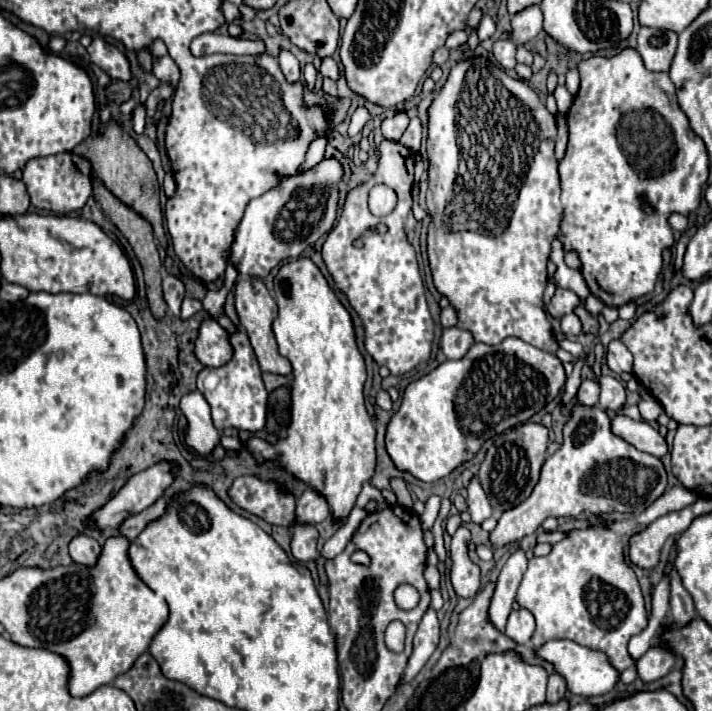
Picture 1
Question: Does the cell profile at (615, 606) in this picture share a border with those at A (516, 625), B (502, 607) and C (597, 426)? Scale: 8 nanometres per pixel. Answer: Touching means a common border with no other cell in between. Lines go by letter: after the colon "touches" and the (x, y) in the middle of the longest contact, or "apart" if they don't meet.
A: touches (534, 621)
B: touches (521, 579)
C: touches (645, 509)

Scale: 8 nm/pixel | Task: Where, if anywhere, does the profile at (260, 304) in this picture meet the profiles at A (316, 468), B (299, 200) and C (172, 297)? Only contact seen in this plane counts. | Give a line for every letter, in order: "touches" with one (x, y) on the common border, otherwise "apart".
A: touches (275, 337)
B: touches (251, 276)
C: apart

